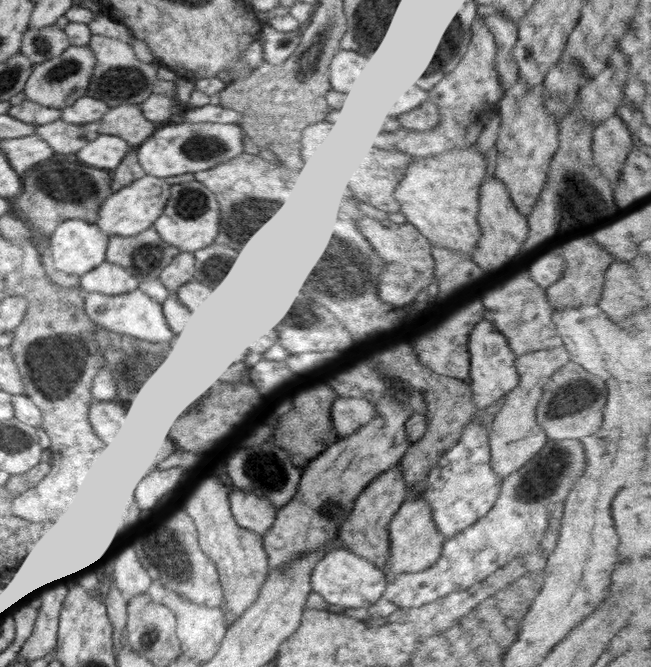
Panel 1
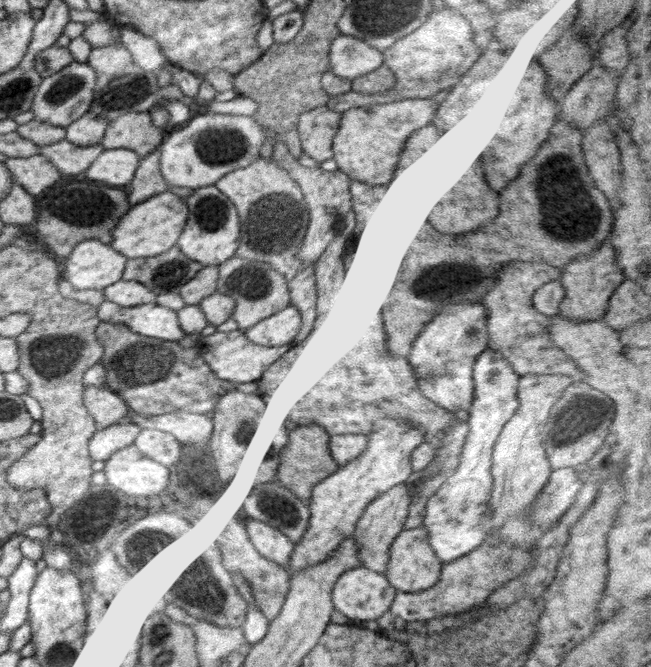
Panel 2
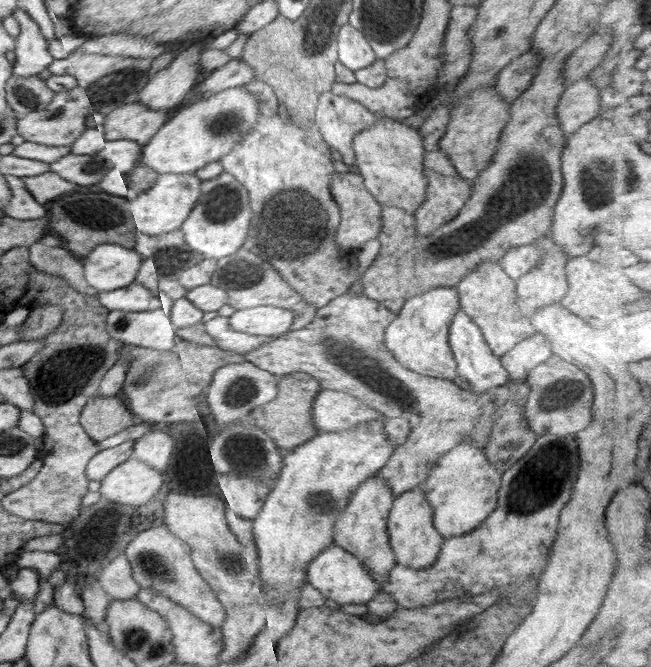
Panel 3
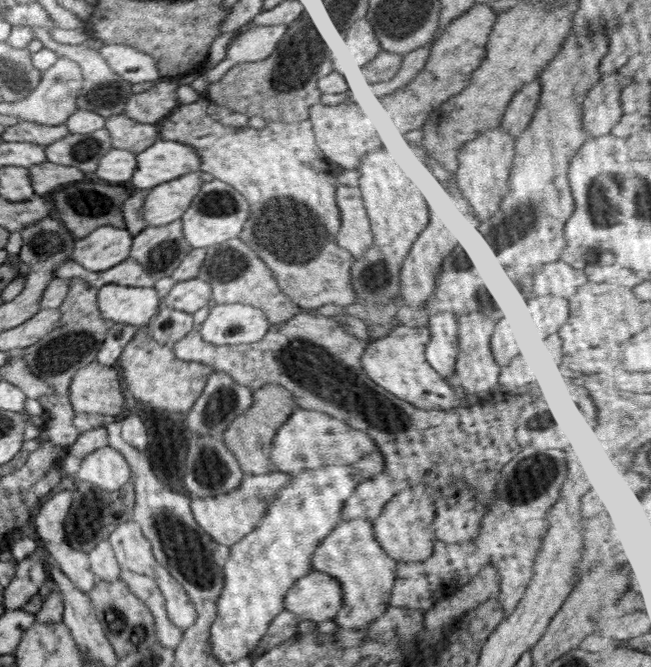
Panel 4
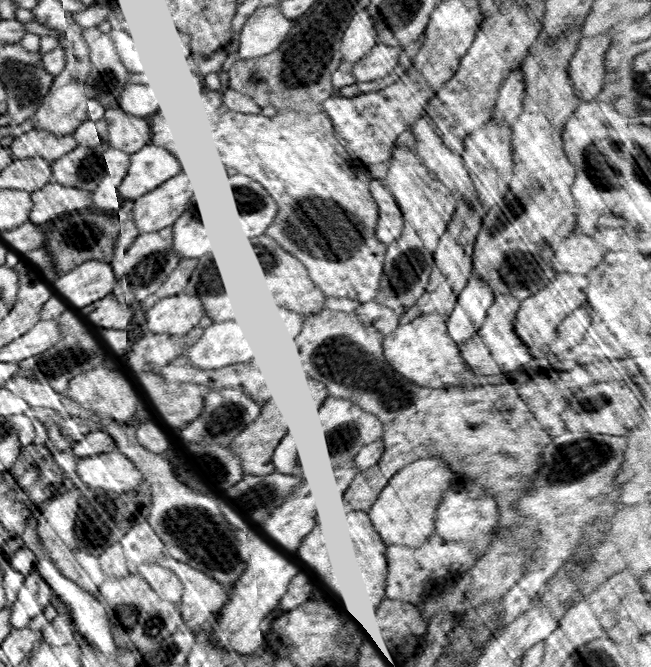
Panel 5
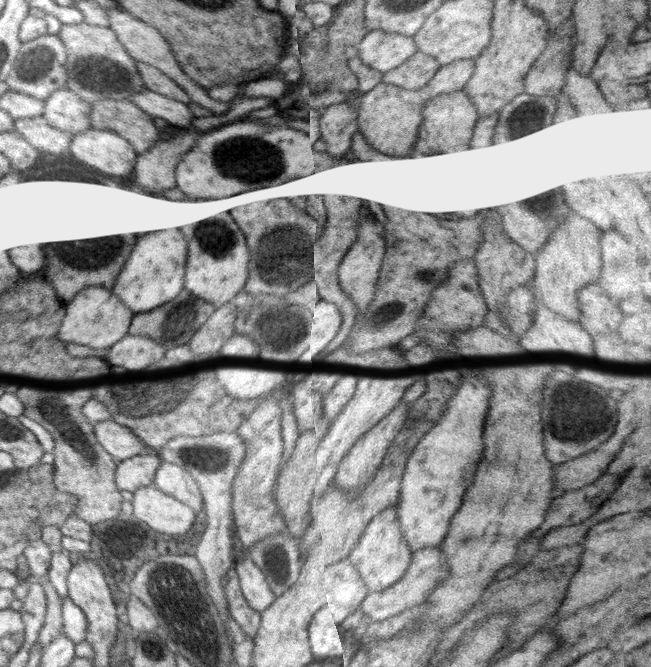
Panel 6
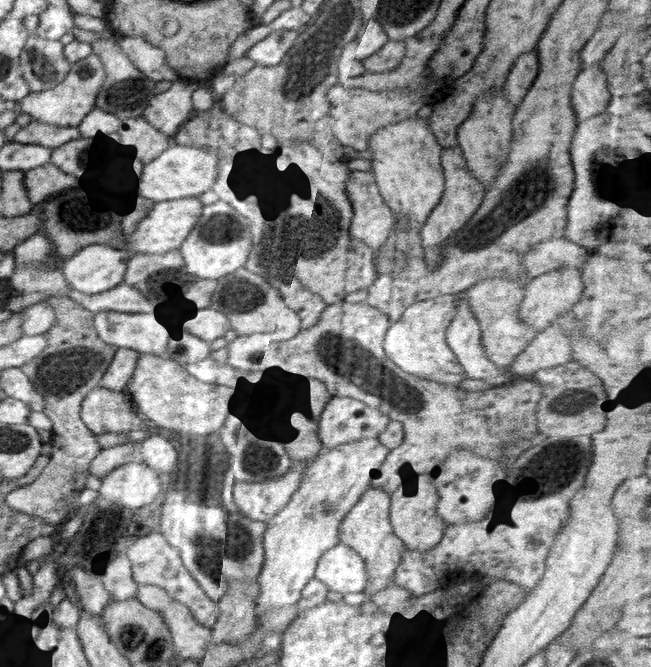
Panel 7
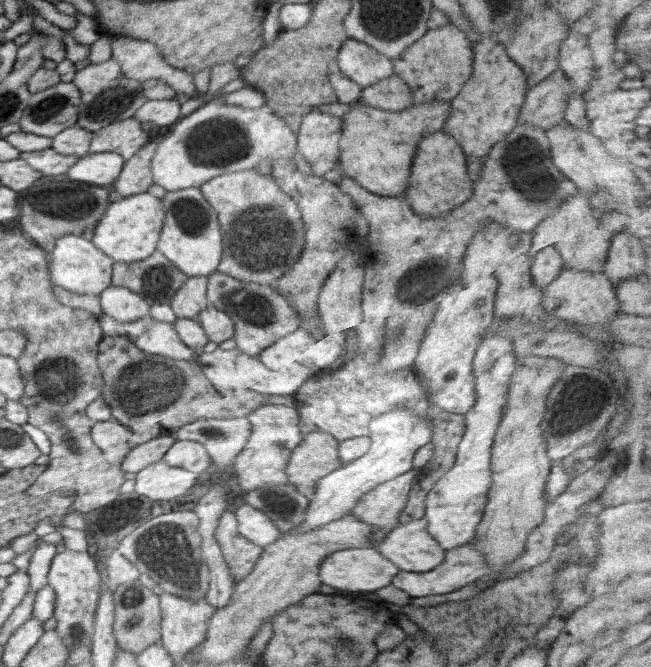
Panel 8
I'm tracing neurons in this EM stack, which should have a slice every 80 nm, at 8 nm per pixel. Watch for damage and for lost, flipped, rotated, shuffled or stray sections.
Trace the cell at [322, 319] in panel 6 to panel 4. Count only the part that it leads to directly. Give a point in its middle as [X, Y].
[229, 324]

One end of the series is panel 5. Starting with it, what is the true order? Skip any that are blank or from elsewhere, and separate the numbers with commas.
5, 4, 7, 3, 1, 2, 8, 6

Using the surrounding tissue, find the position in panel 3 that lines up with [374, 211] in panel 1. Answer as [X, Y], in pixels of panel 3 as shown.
[331, 161]

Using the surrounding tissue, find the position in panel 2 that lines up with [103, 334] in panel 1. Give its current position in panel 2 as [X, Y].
[111, 333]

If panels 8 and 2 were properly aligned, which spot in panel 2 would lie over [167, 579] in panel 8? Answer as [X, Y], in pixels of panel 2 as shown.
[200, 615]

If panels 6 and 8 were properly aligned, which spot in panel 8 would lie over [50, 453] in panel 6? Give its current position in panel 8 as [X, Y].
[44, 458]

